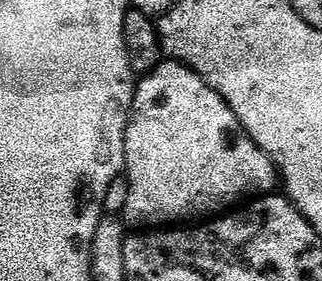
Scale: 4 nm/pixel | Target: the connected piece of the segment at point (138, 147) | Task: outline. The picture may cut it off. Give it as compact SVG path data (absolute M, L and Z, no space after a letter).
M173 60L163 61L161 66L158 66L150 74L145 75L137 83L134 91L134 103L130 109L130 123L126 126L124 148L126 149L126 168L124 175L127 181L130 182L124 218L134 228L170 228L175 224L190 224L195 220L210 220L215 216L225 215L231 208L237 207L241 203L238 202L241 198L247 197L246 199L249 199L251 196L265 196L271 193L280 182L278 170L274 167L274 161L246 135L245 130L242 129L240 120L234 115L232 108L228 108L225 100L196 71L189 70L181 62Z

